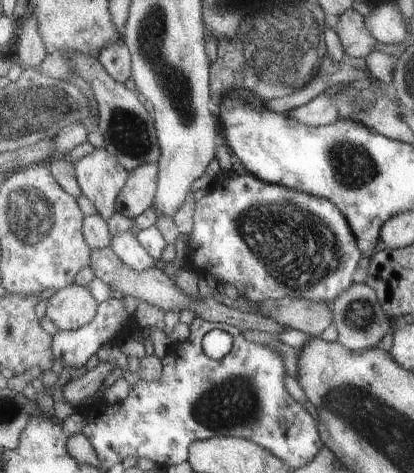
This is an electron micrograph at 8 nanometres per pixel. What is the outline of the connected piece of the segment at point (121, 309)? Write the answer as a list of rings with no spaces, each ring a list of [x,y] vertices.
[[[109,298],[100,303],[95,319],[89,325],[83,326],[76,330],[58,330],[54,335],[52,348],[54,349],[55,357],[59,358],[64,366],[72,368],[83,367],[87,363],[87,359],[91,359],[99,347],[105,343],[121,344],[123,340],[118,342],[121,333],[127,327],[130,313],[127,311],[127,306],[123,299]]]

